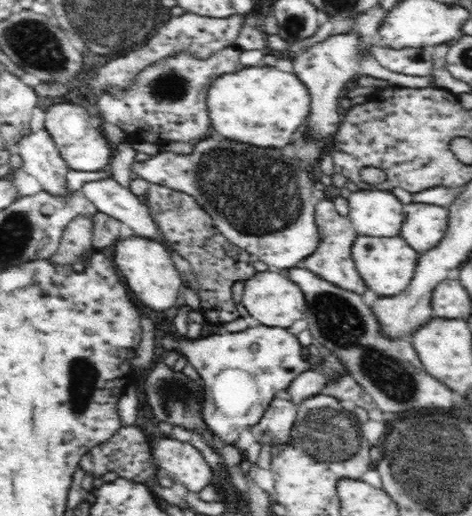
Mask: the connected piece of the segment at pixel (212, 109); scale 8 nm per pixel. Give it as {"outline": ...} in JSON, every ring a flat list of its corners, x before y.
{"outline":[[242,67,221,75,207,91,207,111,212,126,226,140,256,147,284,147,310,115,310,94,293,72,275,67]]}

